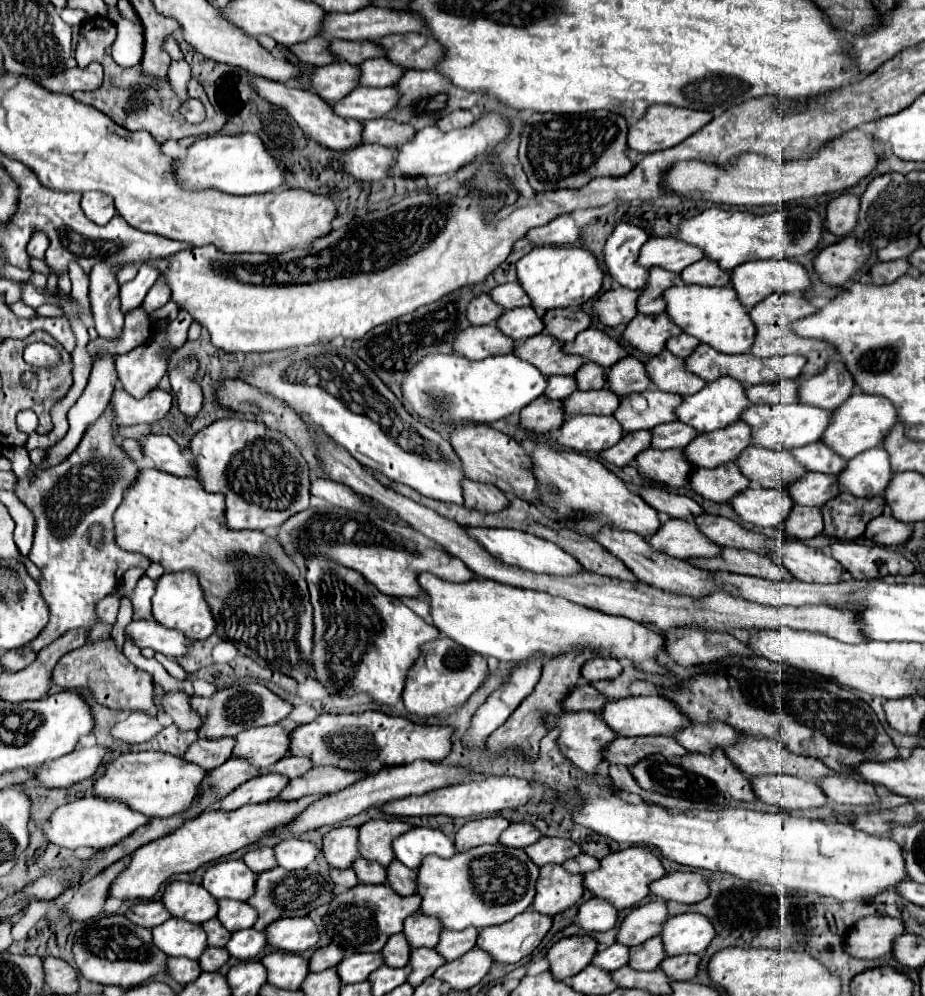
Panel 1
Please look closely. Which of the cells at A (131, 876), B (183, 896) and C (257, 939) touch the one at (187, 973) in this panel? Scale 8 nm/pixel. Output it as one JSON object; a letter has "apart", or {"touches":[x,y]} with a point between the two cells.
{"A":"apart","B":"apart","C":"apart"}

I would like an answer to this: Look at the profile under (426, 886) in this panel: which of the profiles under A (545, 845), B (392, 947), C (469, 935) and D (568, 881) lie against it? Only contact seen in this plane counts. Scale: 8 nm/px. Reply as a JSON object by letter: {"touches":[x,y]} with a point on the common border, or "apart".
{"A":{"touches":[530,859]},"B":"apart","C":{"touches":[461,929]},"D":{"touches":[535,887]}}

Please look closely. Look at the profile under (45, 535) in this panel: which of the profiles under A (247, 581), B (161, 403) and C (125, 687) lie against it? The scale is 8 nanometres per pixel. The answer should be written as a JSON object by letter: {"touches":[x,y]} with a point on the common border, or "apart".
{"A":{"touches":[114,524]},"B":{"touches":[114,414]},"C":{"touches":[98,640]}}

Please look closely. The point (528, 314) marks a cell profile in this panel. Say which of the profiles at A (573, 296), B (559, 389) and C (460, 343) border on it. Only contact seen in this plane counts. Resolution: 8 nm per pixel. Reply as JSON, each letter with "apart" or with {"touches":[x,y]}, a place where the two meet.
{"A":{"touches":[535,309]},"B":"apart","C":{"touches":[504,333]}}

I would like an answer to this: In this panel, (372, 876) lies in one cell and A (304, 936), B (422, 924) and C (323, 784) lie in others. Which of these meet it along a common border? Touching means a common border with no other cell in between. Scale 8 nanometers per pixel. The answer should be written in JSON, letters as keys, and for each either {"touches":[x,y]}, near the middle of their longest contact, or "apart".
{"A":"apart","B":"apart","C":"apart"}

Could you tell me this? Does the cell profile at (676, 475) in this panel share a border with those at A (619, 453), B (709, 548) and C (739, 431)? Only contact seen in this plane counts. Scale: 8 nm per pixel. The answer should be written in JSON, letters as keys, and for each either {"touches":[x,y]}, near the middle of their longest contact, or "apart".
{"A":{"touches":[641,451]},"B":"apart","C":{"touches":[687,458]}}

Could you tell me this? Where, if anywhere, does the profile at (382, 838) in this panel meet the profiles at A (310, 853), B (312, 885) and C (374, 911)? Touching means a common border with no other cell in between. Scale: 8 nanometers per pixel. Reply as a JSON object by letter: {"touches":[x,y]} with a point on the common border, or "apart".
{"A":"apart","B":"apart","C":"apart"}

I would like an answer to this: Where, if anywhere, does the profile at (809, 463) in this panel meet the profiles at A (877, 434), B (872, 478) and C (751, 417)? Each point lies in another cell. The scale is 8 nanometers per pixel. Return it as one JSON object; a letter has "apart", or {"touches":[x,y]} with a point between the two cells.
{"A":{"touches":[833,450]},"B":{"touches":[843,468]},"C":{"touches":[804,445]}}

